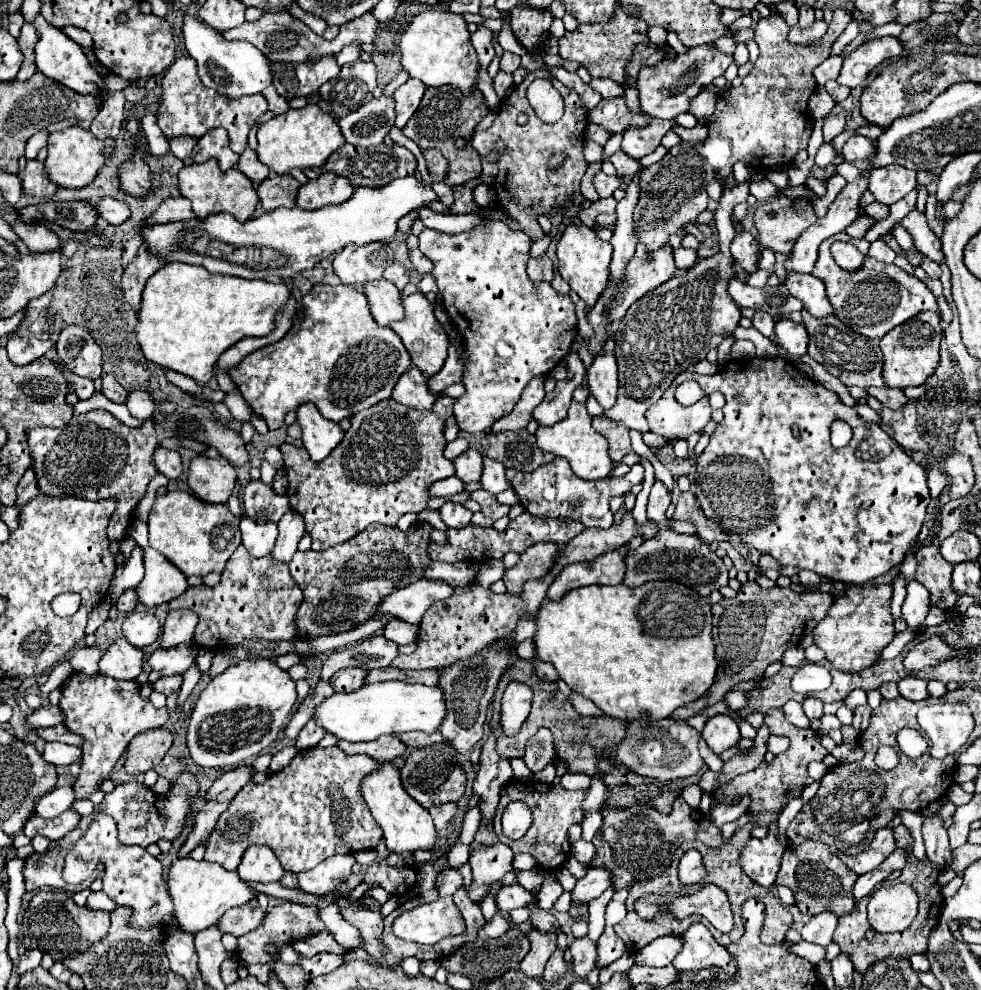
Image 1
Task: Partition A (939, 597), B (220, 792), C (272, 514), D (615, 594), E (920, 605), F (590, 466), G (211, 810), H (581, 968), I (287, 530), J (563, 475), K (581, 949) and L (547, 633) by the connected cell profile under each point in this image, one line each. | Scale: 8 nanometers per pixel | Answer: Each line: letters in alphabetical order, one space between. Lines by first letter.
A
B
C
D L
E
F
G
H K
I
J

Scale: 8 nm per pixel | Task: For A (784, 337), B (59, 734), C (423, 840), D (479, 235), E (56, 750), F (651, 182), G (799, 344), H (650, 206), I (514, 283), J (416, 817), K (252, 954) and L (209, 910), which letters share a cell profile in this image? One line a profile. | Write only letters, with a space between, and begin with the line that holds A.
A G
B
C J
D I
E
F H
K
L

